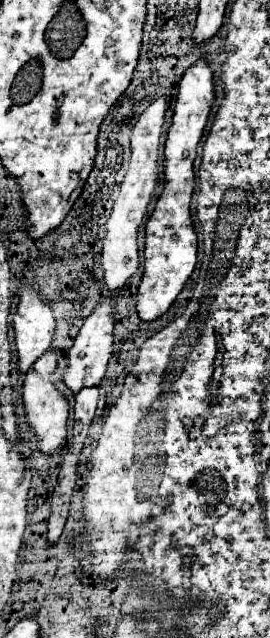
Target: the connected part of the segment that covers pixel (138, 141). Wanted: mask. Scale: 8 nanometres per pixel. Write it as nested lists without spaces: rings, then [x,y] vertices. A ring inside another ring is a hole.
[[[166,98],[154,100],[138,118],[132,136],[130,136],[130,168],[120,184],[120,194],[114,202],[112,214],[106,224],[106,238],[104,238],[104,248],[102,248],[102,268],[104,268],[104,282],[110,292],[120,290],[128,278],[136,272],[138,268],[138,246],[136,246],[136,234],[138,226],[142,224],[152,192],[156,188],[158,180],[158,146],[160,146],[160,134],[162,134],[162,124],[166,116]]]

